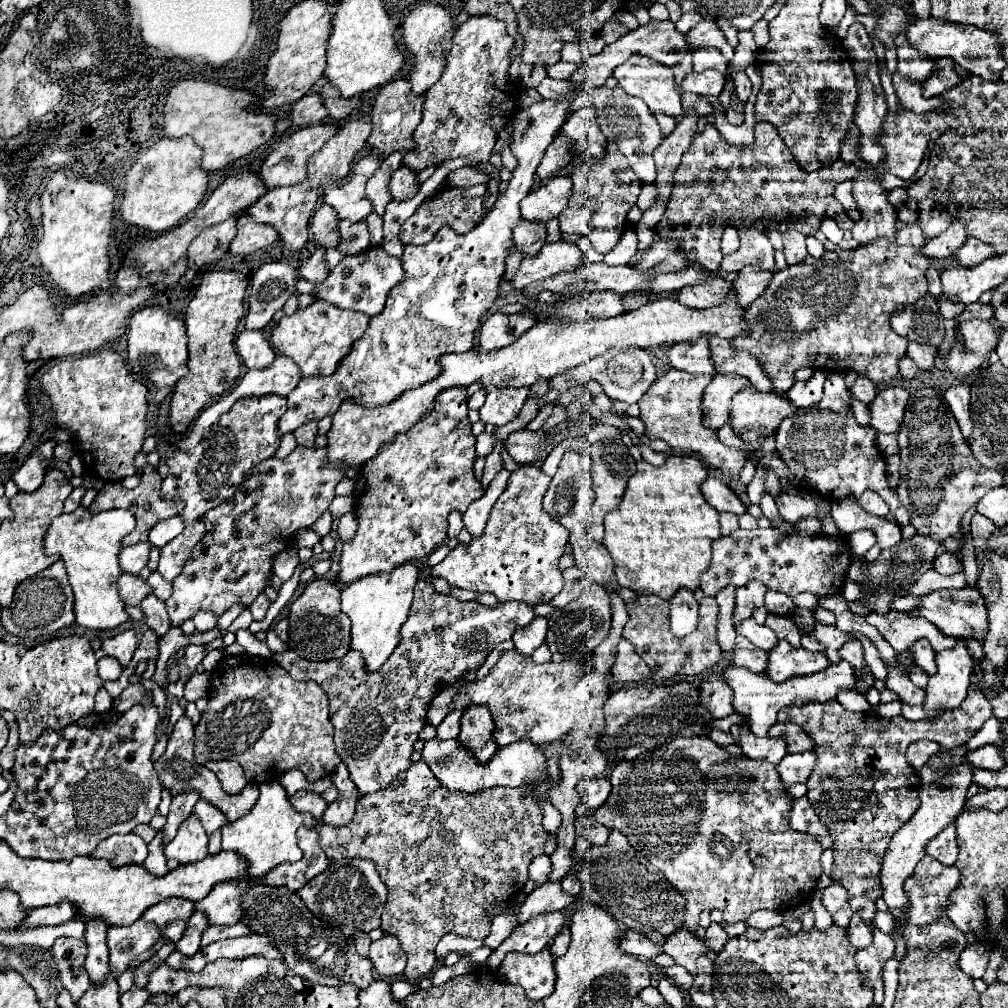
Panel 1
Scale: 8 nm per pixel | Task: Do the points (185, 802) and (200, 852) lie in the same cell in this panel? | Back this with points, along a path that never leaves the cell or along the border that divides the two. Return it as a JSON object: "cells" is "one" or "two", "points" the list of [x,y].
{"cells":"two","points":[[165,845],[174,839],[174,836],[176,836],[180,824],[182,824],[182,822],[184,822],[186,818],[189,818],[192,815]]}

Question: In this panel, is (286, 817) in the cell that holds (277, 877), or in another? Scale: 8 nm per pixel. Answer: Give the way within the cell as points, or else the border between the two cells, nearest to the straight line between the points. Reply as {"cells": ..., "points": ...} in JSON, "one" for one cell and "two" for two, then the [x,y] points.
{"cells":"two","points":[[261,877],[264,877],[270,870],[277,868],[280,864],[301,860],[303,852],[299,847],[297,831],[301,827],[318,828]]}

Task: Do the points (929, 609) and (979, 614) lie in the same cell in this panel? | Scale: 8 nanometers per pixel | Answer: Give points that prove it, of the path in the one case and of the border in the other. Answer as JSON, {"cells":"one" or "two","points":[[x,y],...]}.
{"cells":"one","points":[[952,610]]}

